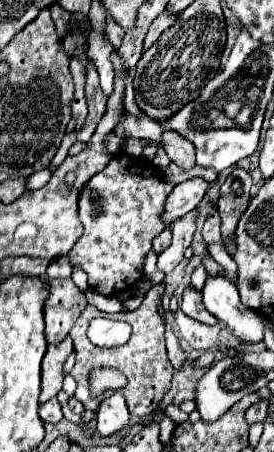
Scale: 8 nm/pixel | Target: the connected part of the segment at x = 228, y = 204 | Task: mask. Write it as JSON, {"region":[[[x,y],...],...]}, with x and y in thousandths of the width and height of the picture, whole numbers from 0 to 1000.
{"region":[[[850,367],[843,385],[807,407],[807,438],[799,438],[814,527],[858,518],[872,478],[894,469],[909,451],[909,416],[916,416],[916,385],[872,367]]]}

